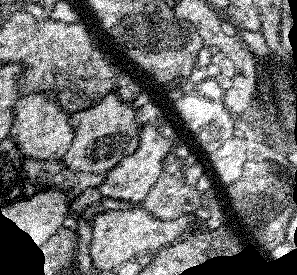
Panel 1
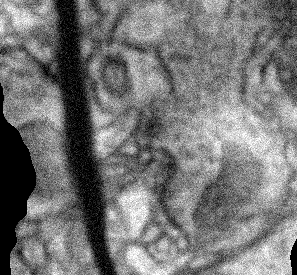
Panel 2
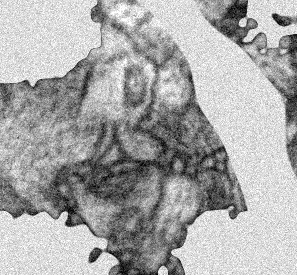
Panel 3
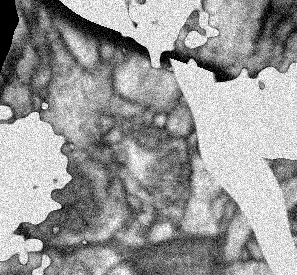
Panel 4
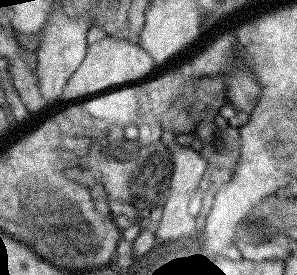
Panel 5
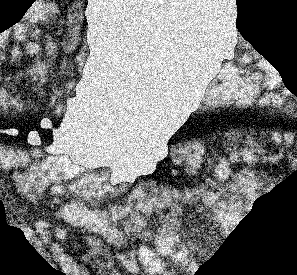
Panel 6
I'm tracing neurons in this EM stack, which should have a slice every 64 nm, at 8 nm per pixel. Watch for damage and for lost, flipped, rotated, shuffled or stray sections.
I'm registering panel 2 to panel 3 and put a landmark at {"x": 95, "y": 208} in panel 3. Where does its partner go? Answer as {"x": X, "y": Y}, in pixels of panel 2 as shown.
{"x": 138, "y": 195}

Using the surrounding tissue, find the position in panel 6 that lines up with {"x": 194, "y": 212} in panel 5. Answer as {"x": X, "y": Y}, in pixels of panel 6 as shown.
{"x": 52, "y": 192}

